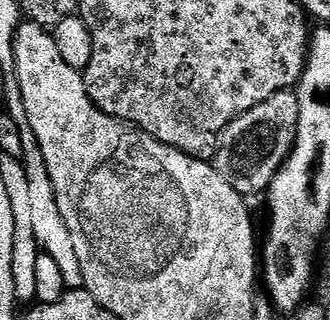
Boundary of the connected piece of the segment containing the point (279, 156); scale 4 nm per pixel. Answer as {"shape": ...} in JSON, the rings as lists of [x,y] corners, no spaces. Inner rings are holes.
{"shape":[[[286,90],[279,94],[271,94],[267,102],[259,102],[247,114],[235,118],[231,126],[221,132],[217,142],[215,167],[239,195],[252,198],[256,192],[264,193],[275,178],[275,174],[285,165],[290,150],[297,137],[299,126],[299,102],[296,91]]]}

